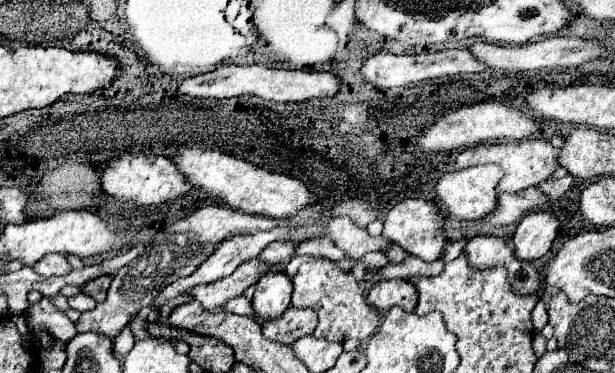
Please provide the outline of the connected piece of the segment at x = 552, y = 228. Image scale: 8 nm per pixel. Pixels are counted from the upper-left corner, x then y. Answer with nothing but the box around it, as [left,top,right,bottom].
[514,214,560,260]

